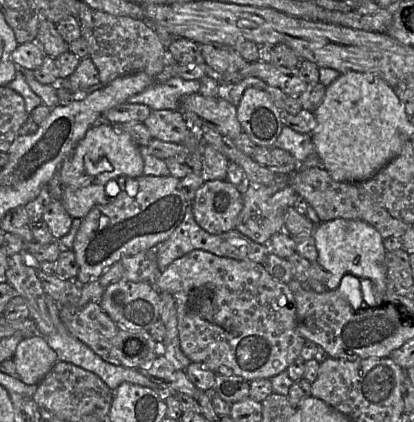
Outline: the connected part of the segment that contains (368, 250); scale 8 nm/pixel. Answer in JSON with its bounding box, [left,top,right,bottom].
[312,218,387,304]

